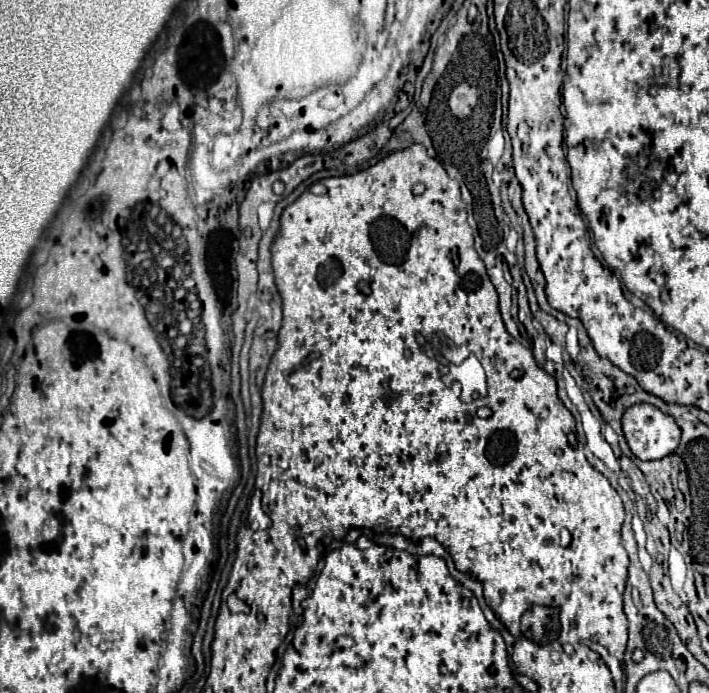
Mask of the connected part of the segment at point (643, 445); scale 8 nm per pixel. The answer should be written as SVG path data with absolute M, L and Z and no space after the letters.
M648 403L632 405L624 413L622 427L632 453L642 461L670 455L680 441L680 429L674 419Z

